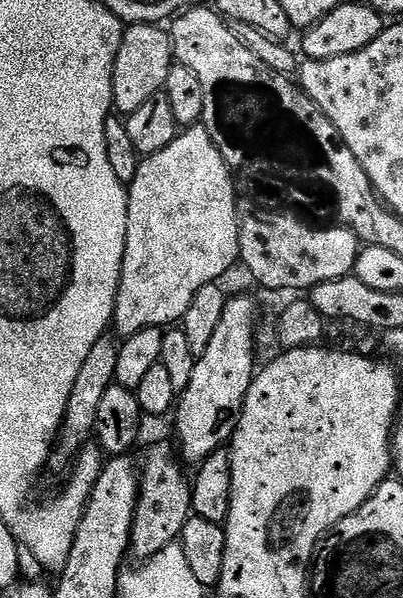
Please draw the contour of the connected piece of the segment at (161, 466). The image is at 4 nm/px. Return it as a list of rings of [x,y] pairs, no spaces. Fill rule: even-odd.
[[[161,441],[151,446],[139,473],[141,490],[137,495],[128,552],[137,556],[141,563],[163,551],[163,547],[174,544],[180,538],[187,519],[194,516],[190,474],[185,474],[186,466],[179,460],[178,450],[170,445]]]

